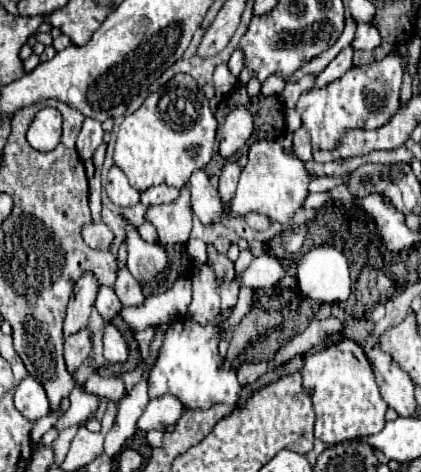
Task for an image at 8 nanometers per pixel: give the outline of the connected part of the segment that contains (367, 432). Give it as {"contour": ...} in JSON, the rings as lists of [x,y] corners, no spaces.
{"contour":[[[342,339],[320,353],[308,355],[300,375],[302,375],[302,387],[312,397],[316,415],[314,424],[316,439],[322,439],[324,443],[332,445],[356,437],[370,437],[384,429],[386,425],[384,413],[388,405],[380,397],[372,367],[358,343]]]}

